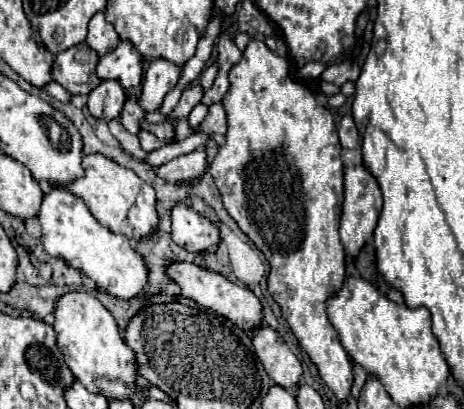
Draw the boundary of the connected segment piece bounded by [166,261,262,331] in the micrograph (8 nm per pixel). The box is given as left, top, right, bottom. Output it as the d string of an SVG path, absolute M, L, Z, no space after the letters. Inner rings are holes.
M172 261L166 265L166 277L172 279L176 285L180 285L180 291L184 297L194 299L198 305L216 311L218 315L224 315L230 319L234 325L238 325L244 331L252 331L262 325L262 305L258 297L246 289L240 287L232 281L228 281L224 275L208 271L204 267L198 267L196 263L186 263L186 261Z

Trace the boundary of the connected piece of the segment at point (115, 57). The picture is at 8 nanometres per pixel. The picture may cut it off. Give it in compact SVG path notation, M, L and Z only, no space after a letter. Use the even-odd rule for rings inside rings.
M122 41L114 51L100 57L96 75L100 79L114 79L124 89L138 89L142 81L142 57L130 41Z

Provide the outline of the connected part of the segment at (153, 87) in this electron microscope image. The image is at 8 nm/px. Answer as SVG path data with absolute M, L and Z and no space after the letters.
M156 59L150 63L148 71L144 73L142 81L142 93L138 97L138 103L144 111L156 111L160 109L164 97L168 91L174 89L174 85L180 79L180 67L166 61L166 59Z

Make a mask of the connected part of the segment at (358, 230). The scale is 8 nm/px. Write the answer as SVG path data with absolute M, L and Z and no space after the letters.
M364 165L348 167L344 175L344 211L342 211L342 221L340 221L340 241L346 253L346 265L354 263L356 255L366 245L366 239L374 233L380 207L382 207L382 195L370 171Z

